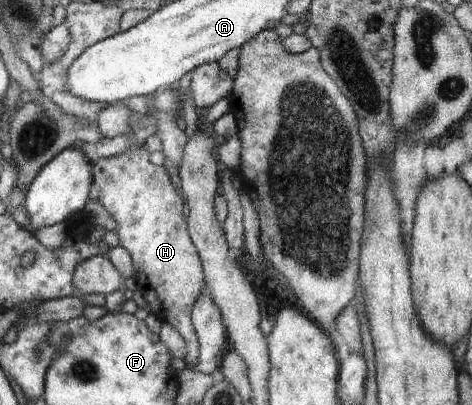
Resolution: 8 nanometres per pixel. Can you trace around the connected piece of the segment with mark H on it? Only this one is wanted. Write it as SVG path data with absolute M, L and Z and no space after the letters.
M133 145L120 155L100 157L91 167L93 183L99 186L100 203L117 221L119 229L115 232L118 234L120 246L129 251L135 270L146 276L148 296L150 297L150 292L159 292L157 296L161 304L155 304L152 300L147 302L150 312L157 318L163 318L163 322L169 323L183 337L186 355L182 364L194 367L199 362L200 344L192 323L192 308L205 287L202 262L188 233L186 217L183 215L183 195L173 187L164 166L151 163L149 154L143 145Z

